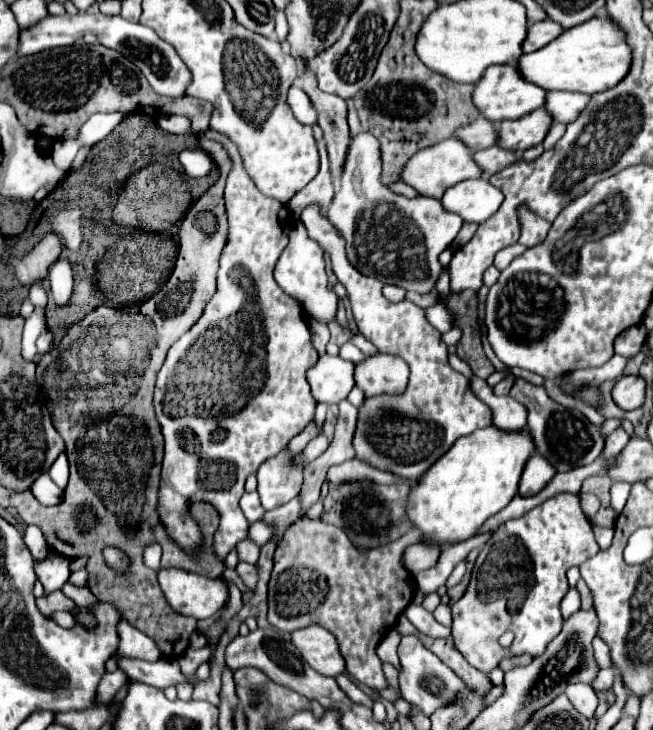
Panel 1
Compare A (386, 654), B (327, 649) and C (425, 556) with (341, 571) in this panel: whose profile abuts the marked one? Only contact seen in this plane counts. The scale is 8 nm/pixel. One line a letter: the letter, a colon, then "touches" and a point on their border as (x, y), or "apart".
A: touches (378, 645)
B: touches (331, 633)
C: touches (402, 555)

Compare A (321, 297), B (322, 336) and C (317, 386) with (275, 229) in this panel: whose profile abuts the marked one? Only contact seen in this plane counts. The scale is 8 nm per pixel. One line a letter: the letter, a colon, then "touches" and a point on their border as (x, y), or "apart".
A: touches (274, 277)
B: touches (310, 336)
C: touches (308, 381)

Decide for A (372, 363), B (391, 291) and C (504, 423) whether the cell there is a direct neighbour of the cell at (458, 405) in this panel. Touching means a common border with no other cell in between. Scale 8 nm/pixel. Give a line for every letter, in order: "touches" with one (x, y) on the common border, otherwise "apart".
A: touches (405, 382)
B: touches (388, 299)
C: touches (481, 401)

